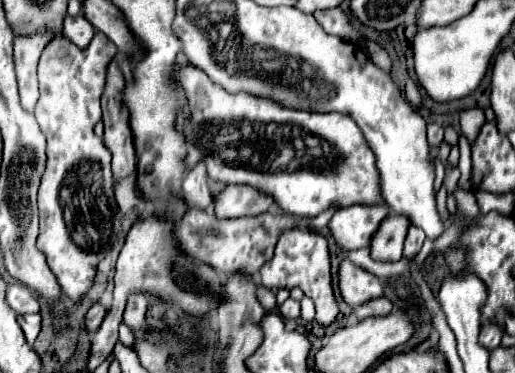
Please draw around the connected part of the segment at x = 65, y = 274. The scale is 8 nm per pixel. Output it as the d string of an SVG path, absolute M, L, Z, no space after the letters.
M102 32L94 34L88 48L78 48L66 36L56 36L46 44L38 62L40 98L34 114L48 142L48 162L38 186L38 248L48 256L50 270L74 302L88 292L100 260L114 246L120 230L110 152L94 134L94 124L102 118L100 96L108 64L116 54L116 44Z

